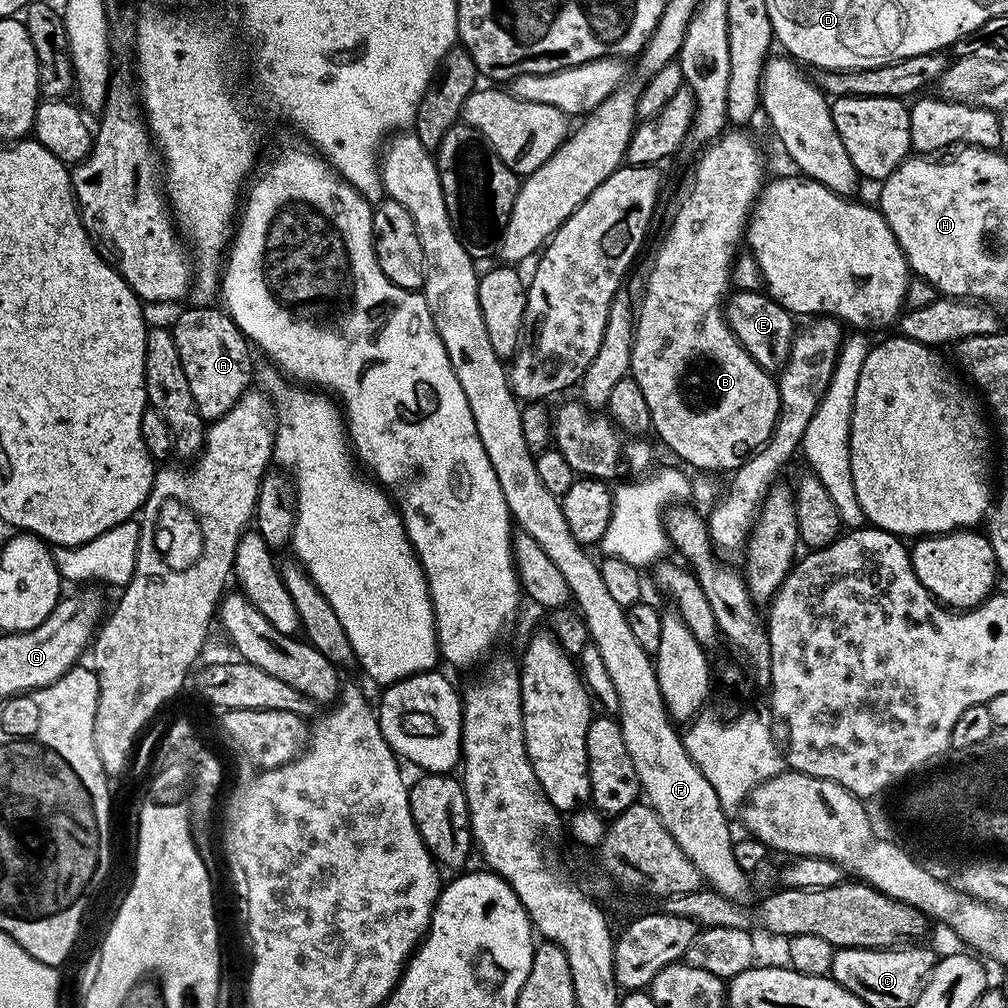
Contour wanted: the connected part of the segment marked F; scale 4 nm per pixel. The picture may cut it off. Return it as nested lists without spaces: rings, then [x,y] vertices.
[[[396,134],[387,141],[382,155],[378,160],[380,182],[387,199],[402,202],[406,210],[410,210],[410,218],[414,218],[414,230],[418,230],[418,242],[422,242],[422,266],[424,267],[423,294],[426,306],[430,306],[430,318],[434,318],[434,326],[438,330],[438,338],[442,338],[442,346],[446,346],[446,358],[450,358],[450,366],[454,366],[454,374],[458,382],[462,382],[462,394],[466,394],[466,402],[470,402],[470,414],[474,414],[474,426],[478,426],[478,438],[482,438],[482,450],[486,450],[486,458],[490,458],[490,466],[494,466],[494,474],[498,474],[498,486],[502,486],[502,498],[506,498],[508,514],[518,525],[519,531],[530,534],[542,550],[550,557],[550,562],[562,570],[562,578],[566,578],[566,586],[572,592],[572,600],[580,613],[580,617],[588,627],[588,638],[591,647],[596,647],[600,655],[600,664],[604,667],[603,675],[614,684],[619,702],[618,719],[622,736],[626,738],[626,750],[630,753],[630,762],[634,762],[634,771],[638,774],[640,791],[643,799],[658,814],[662,826],[670,830],[670,834],[686,858],[694,862],[700,871],[703,883],[711,891],[725,896],[733,902],[740,902],[748,892],[749,873],[738,866],[734,858],[734,837],[732,828],[728,825],[729,813],[719,804],[718,794],[710,782],[703,777],[702,770],[691,760],[677,725],[669,716],[662,702],[662,690],[658,690],[656,665],[653,657],[642,646],[638,646],[633,632],[630,630],[628,613],[606,590],[606,582],[602,582],[599,563],[587,556],[585,545],[570,534],[566,526],[566,518],[562,514],[562,506],[557,496],[550,494],[542,481],[538,479],[536,456],[526,446],[526,438],[522,438],[521,401],[509,384],[509,373],[505,361],[500,361],[496,348],[492,345],[492,336],[488,333],[490,324],[483,320],[482,307],[478,302],[480,276],[476,268],[477,261],[472,259],[464,243],[460,241],[460,232],[450,222],[450,214],[446,210],[446,198],[442,194],[437,161],[433,153],[422,146],[415,134]]]

